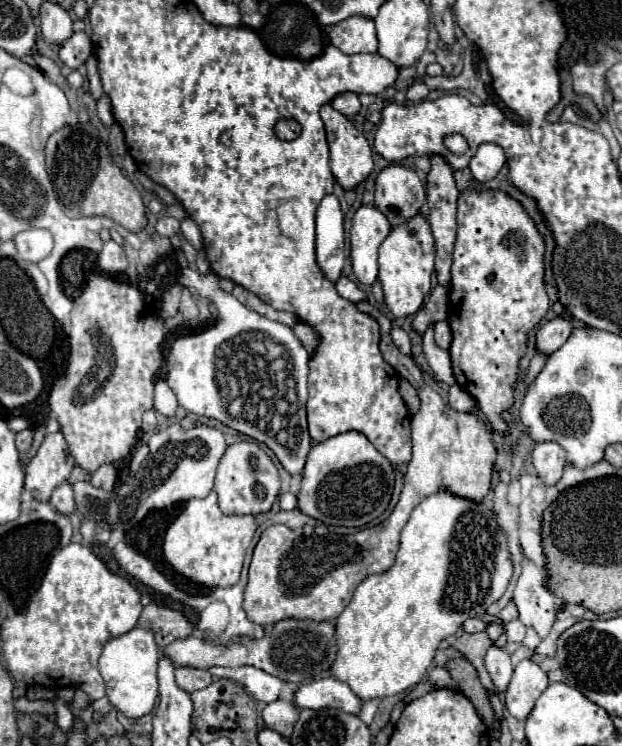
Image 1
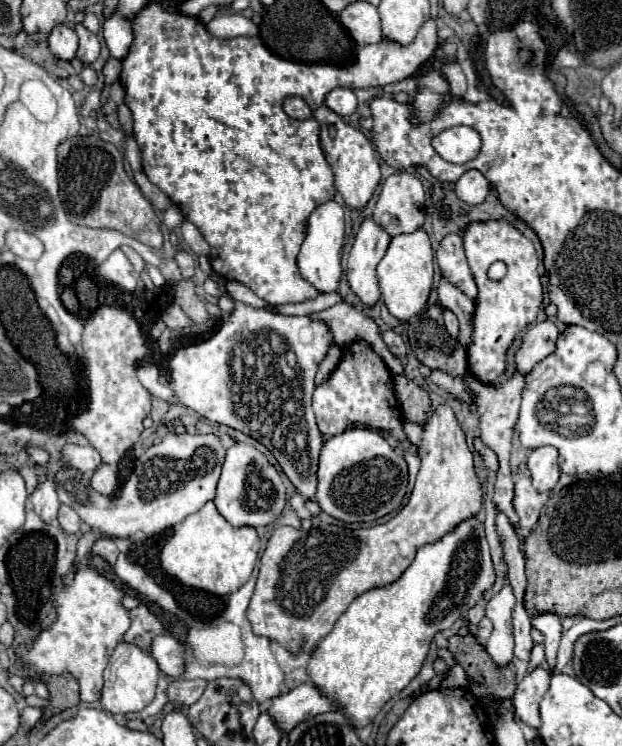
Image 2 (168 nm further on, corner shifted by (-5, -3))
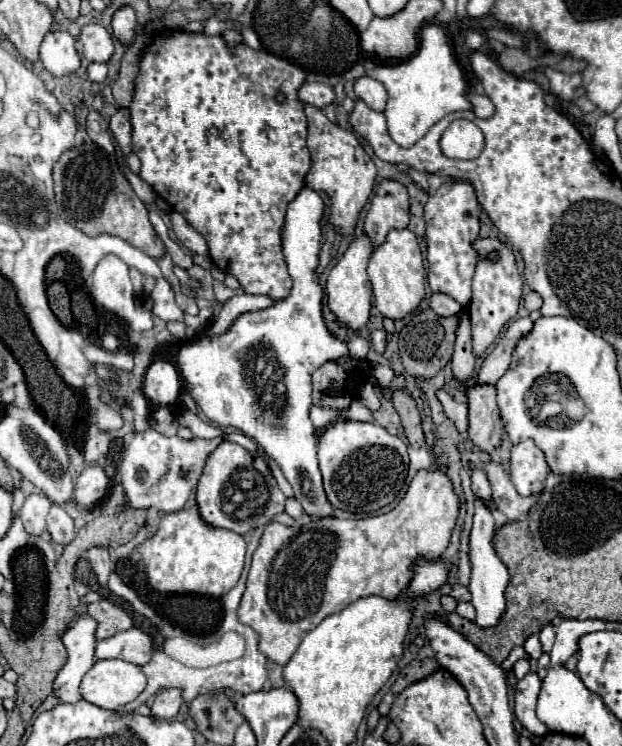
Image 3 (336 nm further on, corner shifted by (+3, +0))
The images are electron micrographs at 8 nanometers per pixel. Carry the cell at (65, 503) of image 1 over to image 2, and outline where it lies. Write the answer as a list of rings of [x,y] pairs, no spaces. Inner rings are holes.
[[[60,506],[60,512],[58,512],[58,522],[62,526],[62,530],[66,534],[76,534],[80,530],[80,518],[78,514],[70,508],[70,506]]]

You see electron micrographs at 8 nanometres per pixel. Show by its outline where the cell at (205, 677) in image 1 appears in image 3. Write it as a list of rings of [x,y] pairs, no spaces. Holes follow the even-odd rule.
[[[170,687],[170,689],[162,689],[152,703],[152,715],[158,719],[172,719],[176,717],[176,713],[180,711],[180,705],[184,703],[182,697],[182,689],[178,687]]]

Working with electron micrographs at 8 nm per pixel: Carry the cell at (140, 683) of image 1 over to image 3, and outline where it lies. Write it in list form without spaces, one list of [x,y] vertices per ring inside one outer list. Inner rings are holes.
[[[102,659],[82,679],[80,691],[88,703],[102,709],[118,709],[134,701],[146,687],[142,667],[122,659]]]

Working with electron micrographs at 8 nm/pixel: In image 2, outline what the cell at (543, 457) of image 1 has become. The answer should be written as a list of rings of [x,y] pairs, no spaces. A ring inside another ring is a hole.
[[[542,446],[532,450],[528,456],[528,470],[532,486],[538,492],[550,492],[560,478],[558,450],[554,446]]]

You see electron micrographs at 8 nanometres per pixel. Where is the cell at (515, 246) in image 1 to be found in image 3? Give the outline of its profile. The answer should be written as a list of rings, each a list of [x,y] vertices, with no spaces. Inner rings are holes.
[[[476,239],[472,243],[474,251],[482,257],[476,263],[476,273],[474,273],[474,281],[472,281],[472,301],[468,305],[468,313],[470,313],[470,321],[472,321],[472,351],[476,357],[480,357],[490,343],[498,337],[498,333],[502,331],[502,327],[516,317],[520,299],[522,299],[522,289],[524,289],[524,279],[518,273],[516,267],[516,259],[510,247],[506,247],[506,243],[502,243],[500,239]],[[492,251],[500,253],[500,261],[498,263],[488,263],[484,257]]]

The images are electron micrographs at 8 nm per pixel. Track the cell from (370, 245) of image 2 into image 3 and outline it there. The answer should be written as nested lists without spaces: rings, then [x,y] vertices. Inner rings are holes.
[[[364,233],[360,237],[356,237],[346,253],[342,255],[342,259],[332,267],[328,281],[326,281],[326,293],[328,293],[328,307],[332,309],[332,313],[338,315],[342,325],[348,325],[352,329],[362,329],[370,317],[370,307],[372,307],[372,285],[370,279],[366,275],[366,265],[368,259],[374,253],[374,245],[372,239]]]

